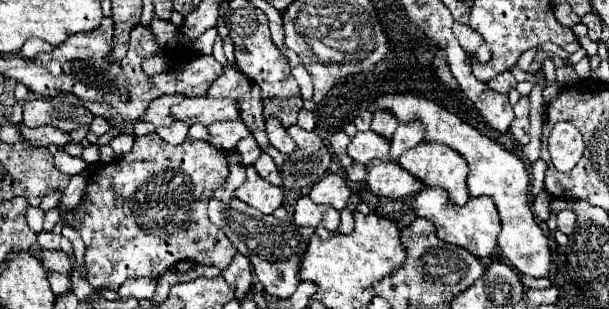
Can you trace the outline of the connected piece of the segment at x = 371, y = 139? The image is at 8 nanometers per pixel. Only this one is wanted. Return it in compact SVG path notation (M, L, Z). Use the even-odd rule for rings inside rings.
M364 131L364 133L356 133L352 137L352 141L348 143L346 149L348 157L354 159L356 163L368 163L372 159L380 159L380 161L388 161L388 153L390 153L390 141L380 137L374 131Z

